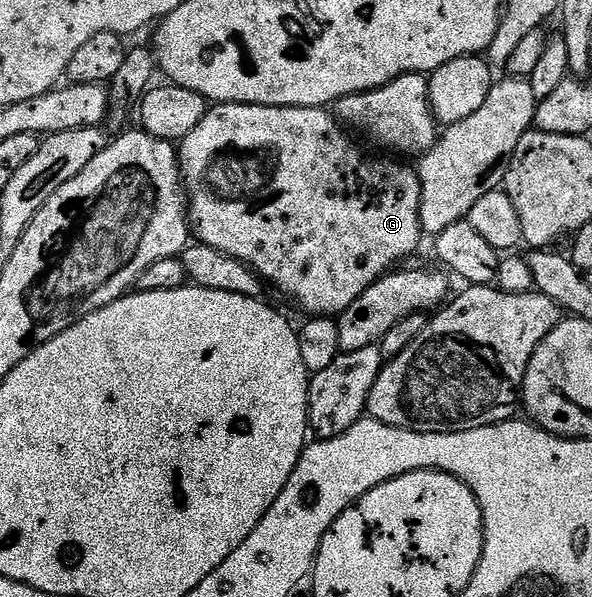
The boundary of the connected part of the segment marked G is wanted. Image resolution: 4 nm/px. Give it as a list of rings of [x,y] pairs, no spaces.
[[[226,102],[213,105],[202,116],[198,128],[186,135],[178,146],[180,177],[184,180],[184,186],[192,186],[192,191],[186,195],[186,201],[190,230],[195,241],[243,262],[259,274],[271,289],[273,286],[278,293],[285,294],[298,309],[305,310],[305,315],[308,316],[343,314],[346,308],[350,308],[350,304],[354,304],[354,300],[358,300],[358,296],[362,296],[362,292],[366,292],[366,288],[370,288],[393,268],[399,267],[403,258],[410,257],[419,248],[420,238],[422,239],[422,188],[419,173],[400,162],[387,162],[384,158],[368,159],[340,129],[341,123],[327,109],[318,106],[255,106]]]

